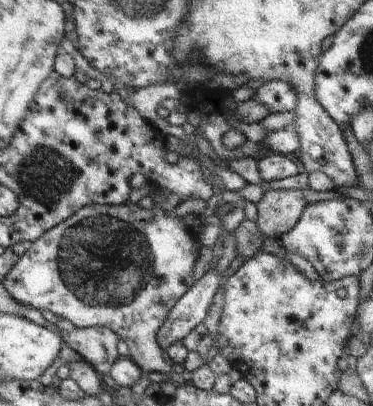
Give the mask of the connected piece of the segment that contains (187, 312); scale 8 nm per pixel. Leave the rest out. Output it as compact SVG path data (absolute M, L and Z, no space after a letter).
M228 233L228 237L224 237L224 239L226 239L226 241L224 241L224 251L222 251L222 257L220 257L218 265L216 265L216 269L208 269L206 275L202 275L202 277L190 287L190 291L188 291L184 297L178 299L178 305L170 309L170 313L168 313L166 321L164 321L162 331L158 333L158 343L160 343L160 347L162 347L164 351L168 351L176 341L184 341L184 339L186 339L198 325L202 325L202 321L208 317L208 309L212 307L212 301L214 301L214 297L218 295L220 281L224 279L224 277L222 277L222 271L226 271L226 269L230 267L230 263L234 261L234 257L236 257L236 239L234 239L234 235Z

